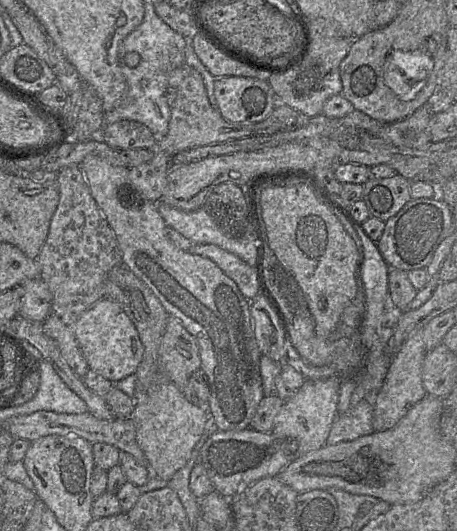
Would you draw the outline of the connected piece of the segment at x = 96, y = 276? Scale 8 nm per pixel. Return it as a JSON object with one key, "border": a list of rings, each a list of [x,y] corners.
{"border":[[[69,165],[61,169],[57,173],[57,180],[59,203],[51,218],[45,243],[36,257],[39,279],[48,285],[53,295],[50,312],[42,322],[42,327],[44,333],[56,342],[63,361],[79,378],[83,379],[89,367],[75,337],[75,324],[82,313],[104,297],[105,280],[114,267],[122,264],[121,253],[115,234],[92,197],[79,165]]]}

